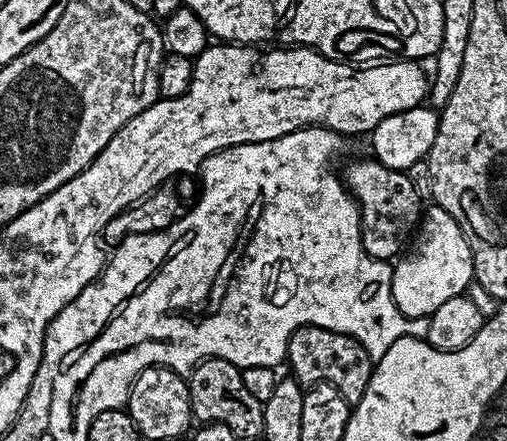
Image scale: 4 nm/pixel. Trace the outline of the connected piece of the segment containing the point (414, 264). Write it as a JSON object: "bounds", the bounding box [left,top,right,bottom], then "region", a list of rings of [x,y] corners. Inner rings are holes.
{"bounds":[392,207,474,318],"region":[[[427,207],[408,251],[393,265],[393,270],[392,298],[406,316],[428,318],[440,310],[448,298],[463,295],[467,291],[466,287],[474,280],[474,263],[472,250],[456,218],[452,218],[452,214],[443,208]]]}

